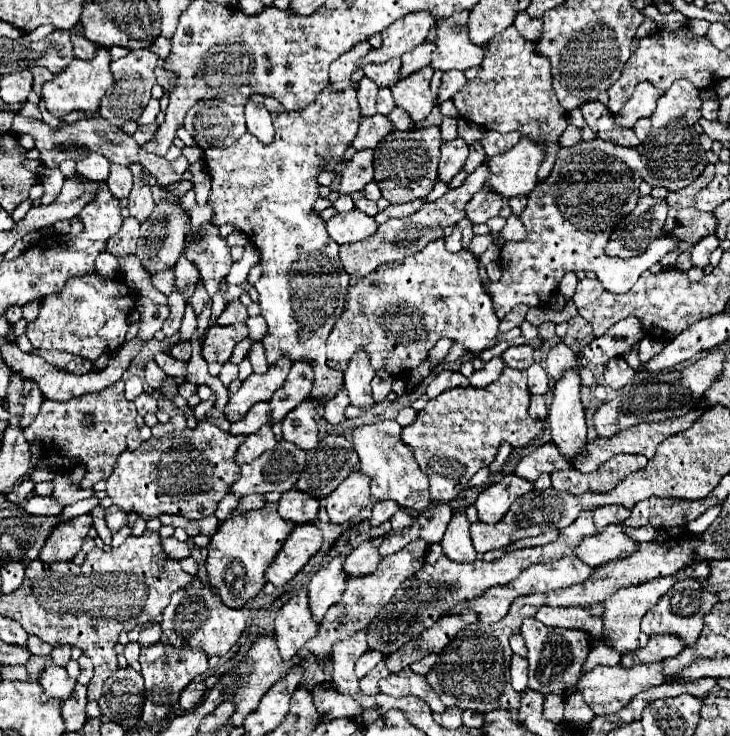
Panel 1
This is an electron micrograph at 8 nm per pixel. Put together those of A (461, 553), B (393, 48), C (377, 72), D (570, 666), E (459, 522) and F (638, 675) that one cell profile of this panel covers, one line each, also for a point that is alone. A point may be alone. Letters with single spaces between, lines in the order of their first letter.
A E
B
C
D
F

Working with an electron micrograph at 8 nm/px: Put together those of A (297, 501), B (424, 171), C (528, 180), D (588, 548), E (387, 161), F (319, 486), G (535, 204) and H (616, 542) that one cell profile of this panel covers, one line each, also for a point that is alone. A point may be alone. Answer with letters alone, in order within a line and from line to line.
A
B E
C
D H
F
G

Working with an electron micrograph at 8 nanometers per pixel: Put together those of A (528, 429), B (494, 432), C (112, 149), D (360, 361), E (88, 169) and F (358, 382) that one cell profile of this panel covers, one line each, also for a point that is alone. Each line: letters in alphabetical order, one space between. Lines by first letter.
A B
C
D F
E

